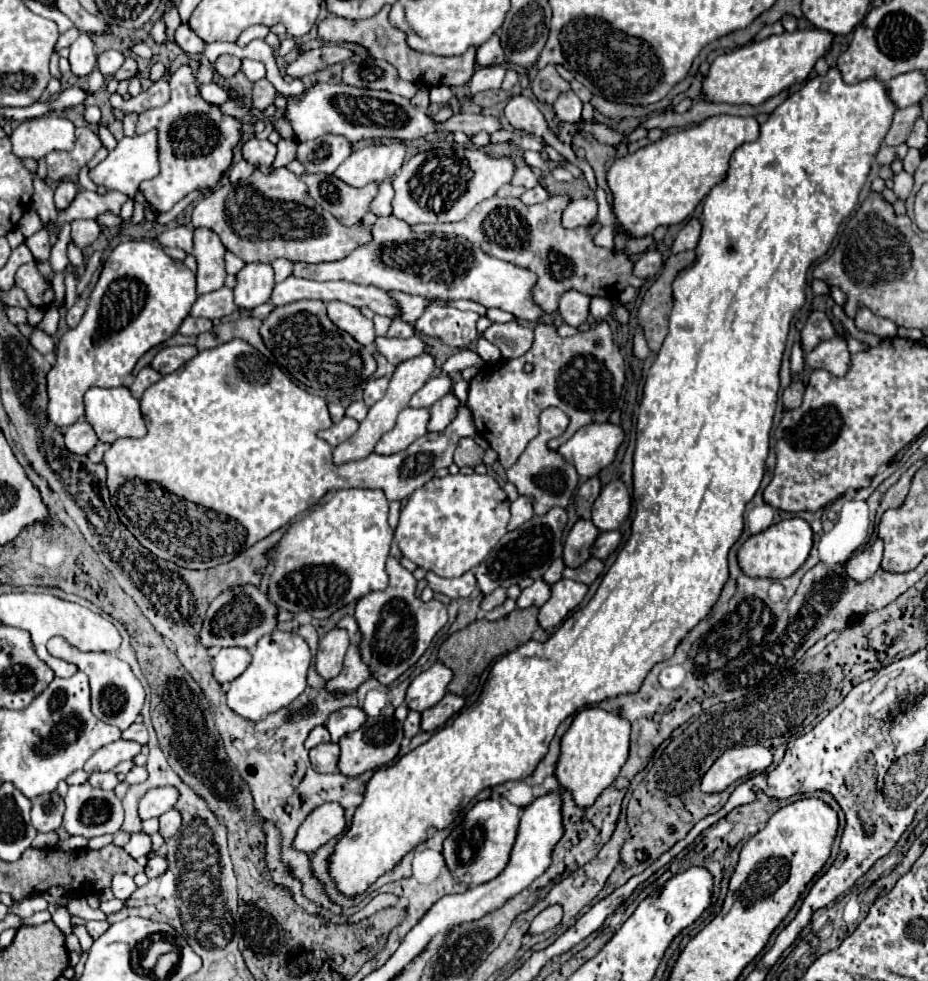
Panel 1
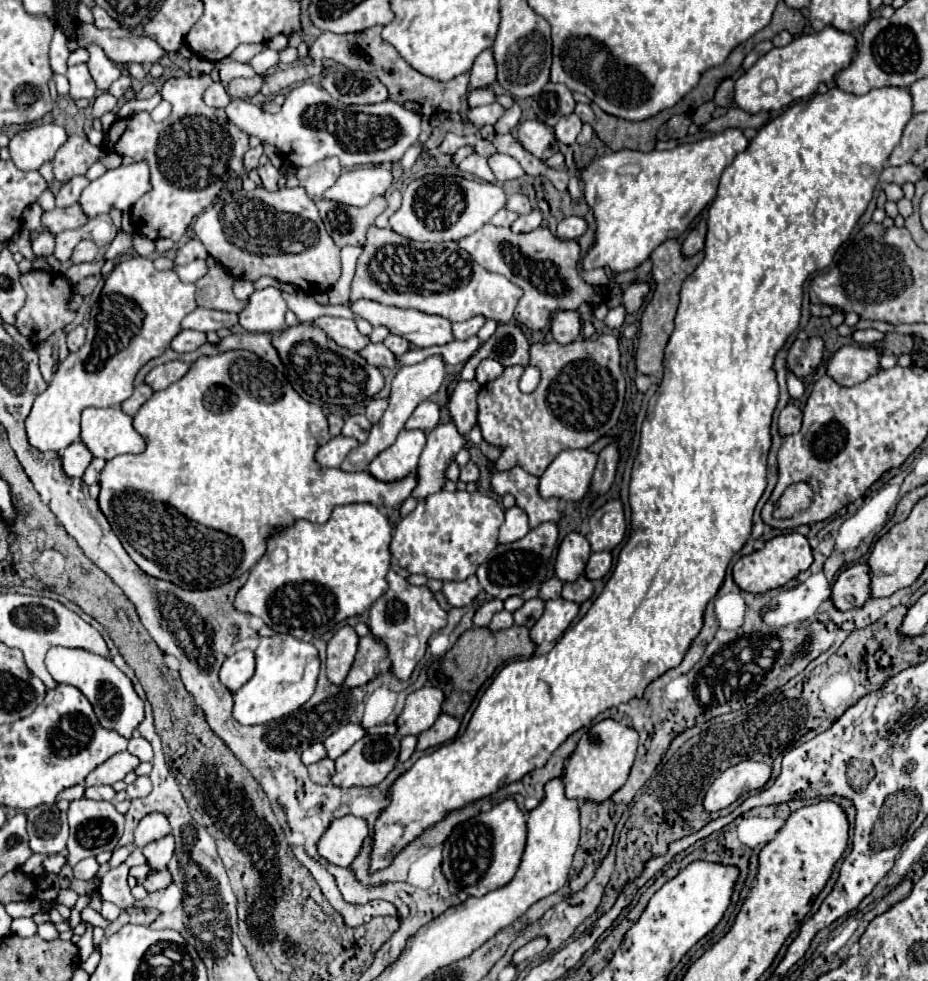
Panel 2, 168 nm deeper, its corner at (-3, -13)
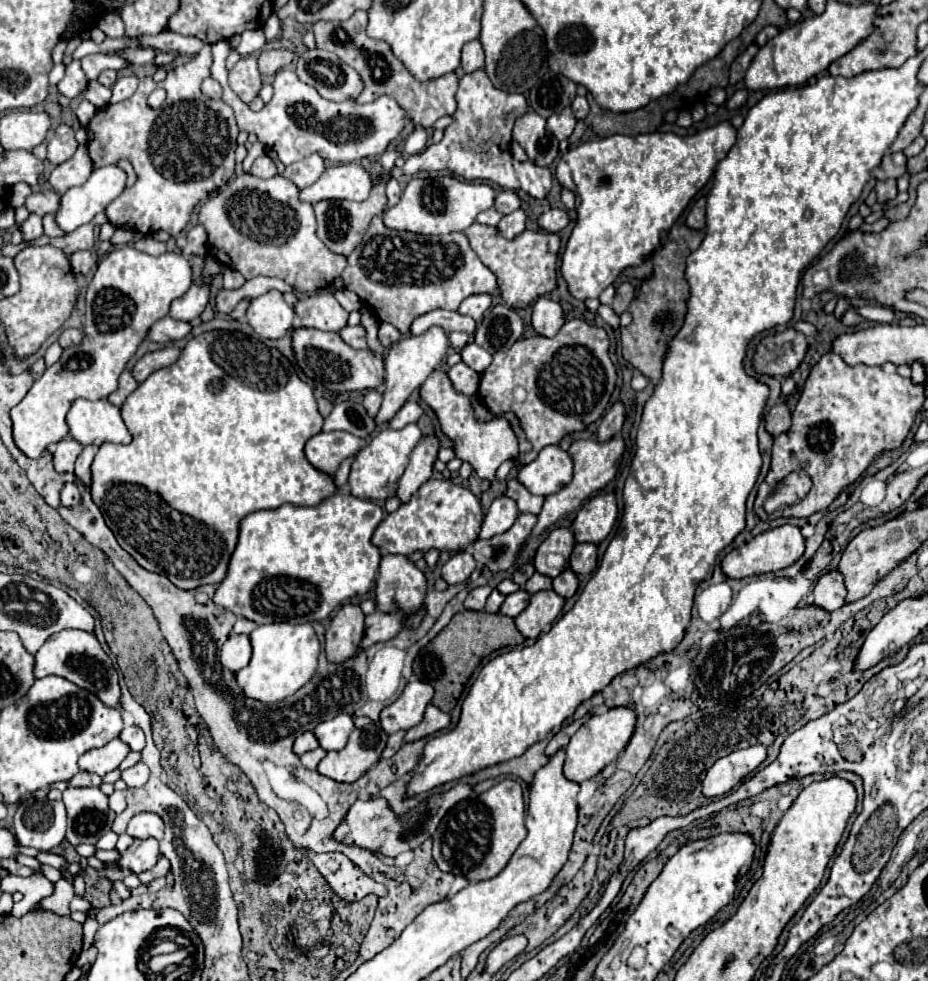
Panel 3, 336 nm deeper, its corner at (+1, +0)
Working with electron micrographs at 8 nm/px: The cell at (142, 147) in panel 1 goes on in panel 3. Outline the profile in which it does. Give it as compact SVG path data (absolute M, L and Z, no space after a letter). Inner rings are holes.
M118 164L100 166L82 184L74 186L60 200L60 212L56 222L64 232L72 232L78 226L90 222L102 212L126 186L126 172Z

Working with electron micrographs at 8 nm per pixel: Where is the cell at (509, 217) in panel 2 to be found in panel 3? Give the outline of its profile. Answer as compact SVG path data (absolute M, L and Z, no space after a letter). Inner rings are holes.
M488 208L488 210L480 212L476 220L478 220L480 224L490 224L490 226L496 226L496 224L500 222L500 218L502 218L502 214L500 214L496 208Z

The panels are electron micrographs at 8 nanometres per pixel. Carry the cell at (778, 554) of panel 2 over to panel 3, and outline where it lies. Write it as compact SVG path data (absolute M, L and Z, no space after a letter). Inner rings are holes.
M784 524L754 536L744 546L734 548L730 554L726 554L726 558L722 560L722 572L728 578L748 578L764 572L776 572L780 568L794 564L802 554L804 554L804 536L800 534L800 528L792 524Z

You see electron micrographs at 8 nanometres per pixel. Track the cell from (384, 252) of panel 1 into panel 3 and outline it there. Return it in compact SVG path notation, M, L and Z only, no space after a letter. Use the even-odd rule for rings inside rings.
M374 216L364 240L348 256L344 286L372 306L380 322L392 322L402 334L410 332L412 318L434 310L456 310L472 294L500 294L498 278L470 248L464 232L422 236L384 226L382 216Z

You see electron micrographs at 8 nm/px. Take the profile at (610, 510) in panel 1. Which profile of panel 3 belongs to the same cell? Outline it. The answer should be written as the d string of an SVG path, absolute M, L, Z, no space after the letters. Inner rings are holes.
M612 494L592 496L574 518L574 534L578 542L600 544L614 528L618 518L616 498Z

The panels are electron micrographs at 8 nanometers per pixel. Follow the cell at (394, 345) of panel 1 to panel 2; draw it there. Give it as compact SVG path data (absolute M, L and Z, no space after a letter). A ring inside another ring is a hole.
M368 343L364 351L358 351L368 365L374 367L396 367L396 357L394 353L384 345L384 343Z

